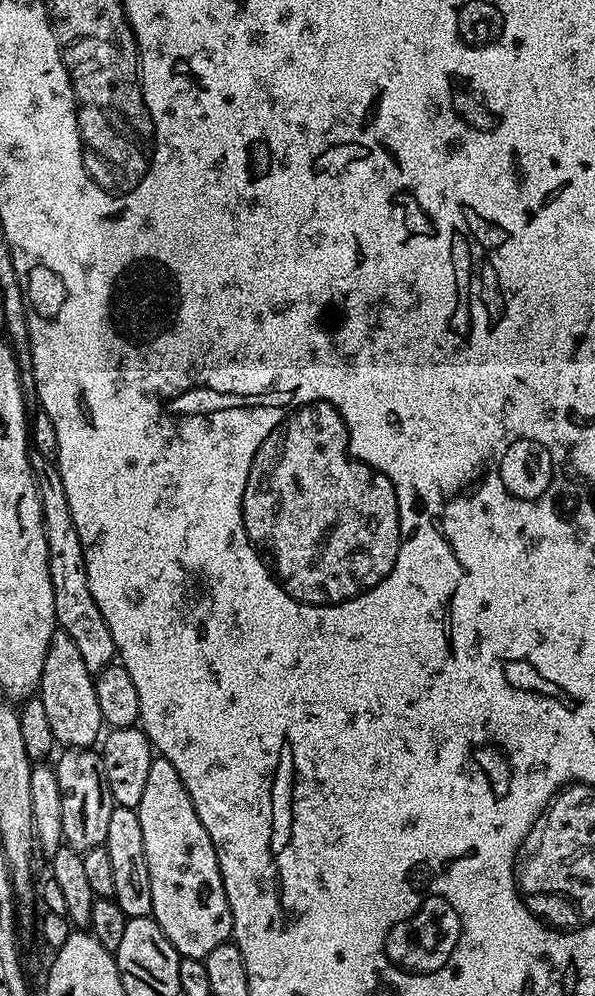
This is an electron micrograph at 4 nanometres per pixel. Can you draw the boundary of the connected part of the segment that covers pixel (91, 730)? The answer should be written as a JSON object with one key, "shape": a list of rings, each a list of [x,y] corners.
{"shape":[[[53,631],[52,641],[46,650],[46,662],[42,666],[38,698],[42,706],[46,706],[46,715],[50,717],[57,745],[64,748],[92,748],[95,740],[97,743],[101,739],[102,721],[94,674],[86,670],[86,662],[82,662],[78,646],[70,642],[70,634]]]}

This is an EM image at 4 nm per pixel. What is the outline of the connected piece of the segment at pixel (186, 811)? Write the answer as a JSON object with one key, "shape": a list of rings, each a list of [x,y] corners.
{"shape":[[[163,758],[153,759],[142,802],[136,808],[146,842],[146,866],[150,870],[152,919],[181,957],[203,960],[214,946],[229,943],[232,915],[210,834],[190,802],[190,794],[178,778],[178,770]]]}

